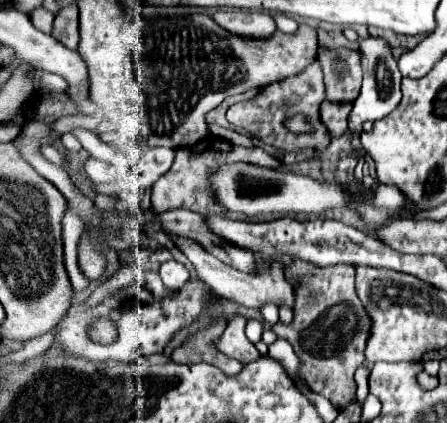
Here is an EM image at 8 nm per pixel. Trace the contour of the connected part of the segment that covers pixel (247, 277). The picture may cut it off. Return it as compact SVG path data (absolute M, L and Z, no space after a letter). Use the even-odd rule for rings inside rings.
M168 234L168 238L192 262L192 266L196 268L198 278L204 280L206 284L210 284L212 290L218 296L224 296L224 298L228 298L232 302L238 302L238 304L242 304L246 308L254 308L254 310L260 310L264 304L276 304L278 308L288 306L288 308L294 310L294 294L292 294L292 288L290 288L290 284L286 282L286 278L282 274L282 266L280 264L274 264L262 276L252 276L252 274L244 274L244 272L240 272L240 270L220 262L218 258L212 258L212 254L206 254L206 250L198 242L192 242L190 238L176 238L174 234Z

